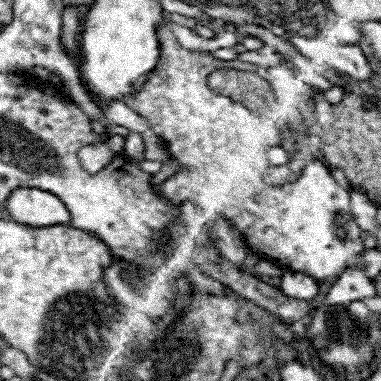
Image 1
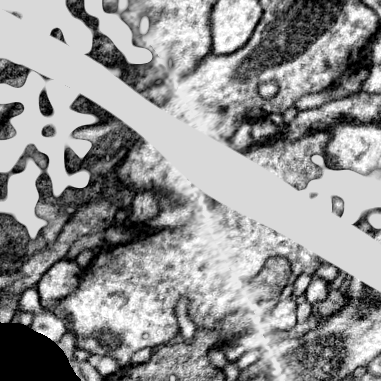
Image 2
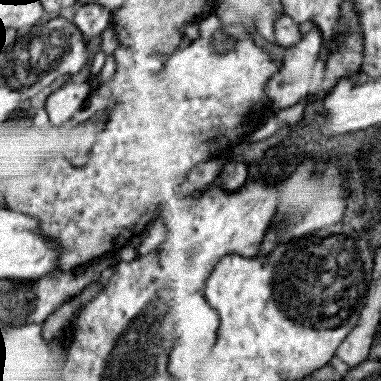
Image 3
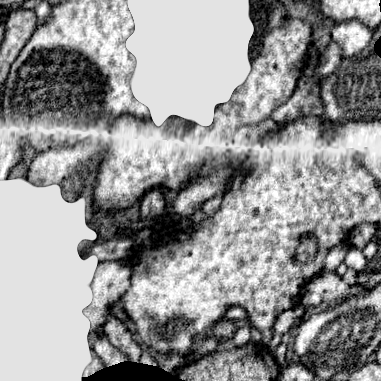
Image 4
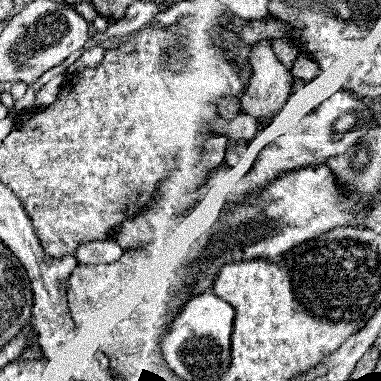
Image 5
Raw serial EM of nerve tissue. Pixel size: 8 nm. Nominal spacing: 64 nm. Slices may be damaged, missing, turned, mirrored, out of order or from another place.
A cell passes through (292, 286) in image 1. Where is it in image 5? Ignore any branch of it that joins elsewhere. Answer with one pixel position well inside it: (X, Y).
(271, 86)

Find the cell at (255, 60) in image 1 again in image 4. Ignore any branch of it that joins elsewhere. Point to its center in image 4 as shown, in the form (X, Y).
(323, 287)

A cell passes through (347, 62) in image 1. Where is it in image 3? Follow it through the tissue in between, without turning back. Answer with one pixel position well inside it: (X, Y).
(92, 20)

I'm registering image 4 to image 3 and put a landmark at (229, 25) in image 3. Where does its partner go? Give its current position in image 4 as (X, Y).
(156, 347)

